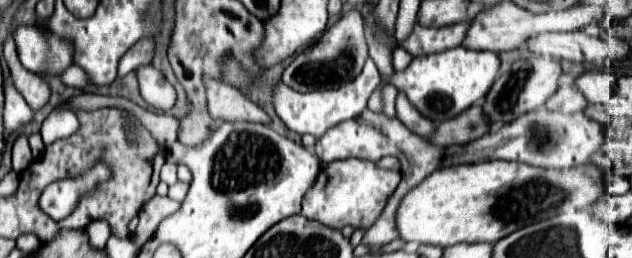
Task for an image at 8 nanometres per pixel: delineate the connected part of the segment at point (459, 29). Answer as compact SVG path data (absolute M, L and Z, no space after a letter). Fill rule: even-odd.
M415 21L409 37L401 41L399 47L409 51L409 55L413 57L439 53L463 45L467 29L469 29L469 21L447 25L447 27L425 27L419 21Z

